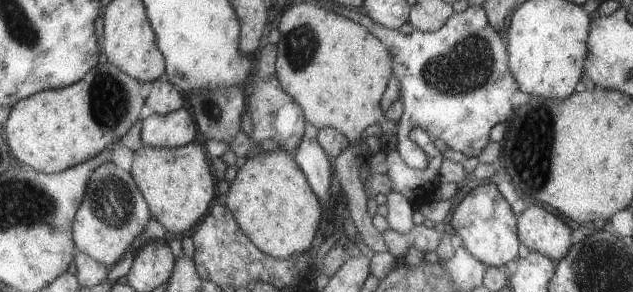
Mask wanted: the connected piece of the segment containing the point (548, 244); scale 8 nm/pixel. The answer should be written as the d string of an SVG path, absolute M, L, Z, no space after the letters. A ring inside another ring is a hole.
M534 203L516 218L519 242L529 251L560 261L570 249L571 229L550 211Z

